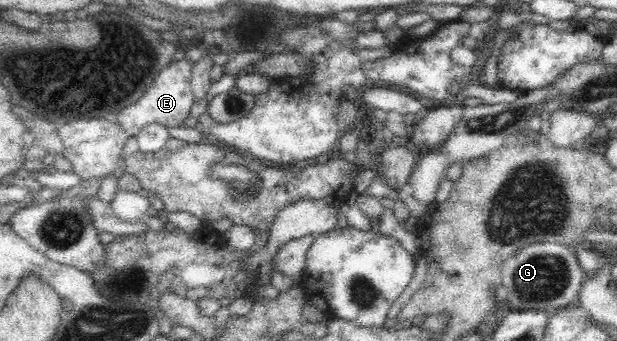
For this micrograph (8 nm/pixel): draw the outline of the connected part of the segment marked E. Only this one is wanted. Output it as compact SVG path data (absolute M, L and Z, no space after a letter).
M185 59L170 62L156 76L153 85L139 98L133 105L123 108L118 114L117 123L122 125L126 134L135 137L139 130L147 124L162 124L165 127L175 127L186 125L187 116L194 104L192 95L191 80L193 75L193 65Z

